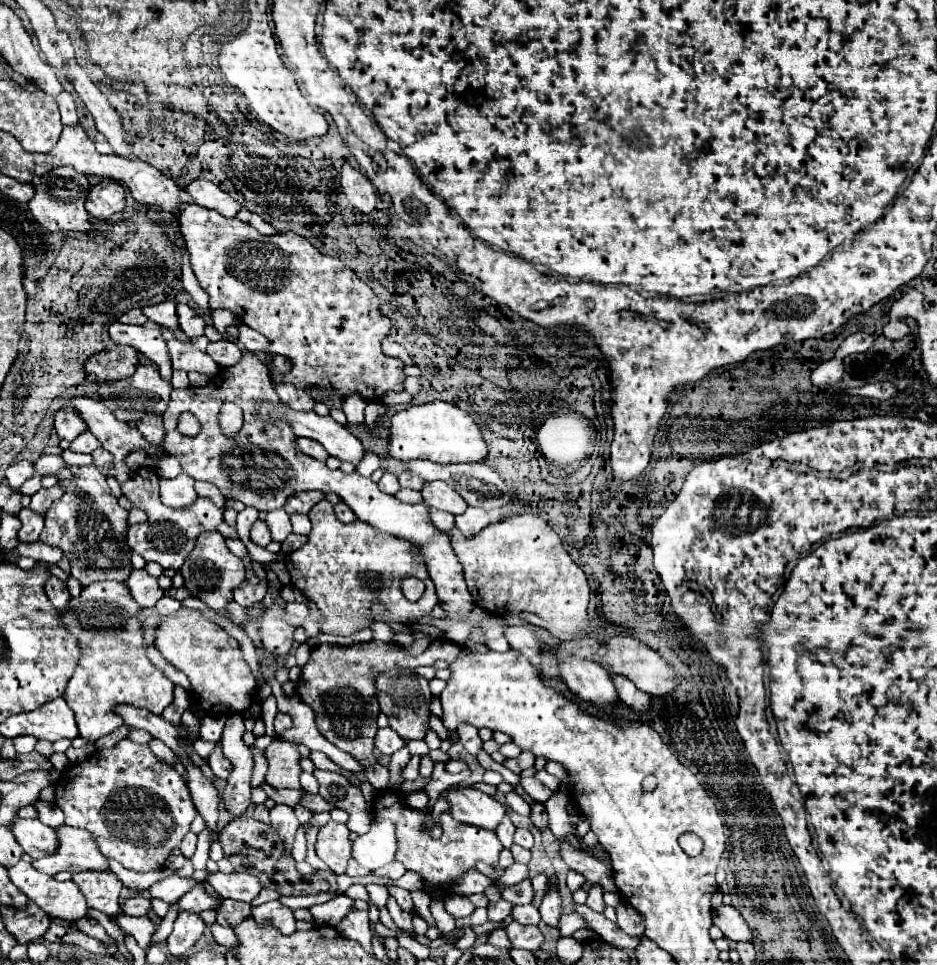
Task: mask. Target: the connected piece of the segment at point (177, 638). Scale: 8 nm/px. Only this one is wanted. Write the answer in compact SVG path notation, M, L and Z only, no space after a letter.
M181 609L171 617L165 617L155 629L155 647L169 663L187 675L193 697L199 701L199 705L203 705L205 713L241 713L253 703L257 685L251 669L243 661L239 643L229 637L219 625L205 619L201 611Z

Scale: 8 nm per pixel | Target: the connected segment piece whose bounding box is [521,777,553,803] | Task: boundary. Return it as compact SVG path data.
M533 777L521 779L521 787L523 787L535 801L539 801L539 803L545 803L545 801L553 795L553 791L551 791L549 787L545 787L543 783L539 783L539 781L533 779Z

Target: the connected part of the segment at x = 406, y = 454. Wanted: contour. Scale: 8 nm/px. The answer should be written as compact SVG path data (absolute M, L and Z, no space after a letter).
M431 401L423 405L413 405L405 411L395 411L391 417L387 433L389 457L409 461L409 459L429 459L435 463L475 463L487 455L487 445L481 437L477 423L467 411L445 403Z

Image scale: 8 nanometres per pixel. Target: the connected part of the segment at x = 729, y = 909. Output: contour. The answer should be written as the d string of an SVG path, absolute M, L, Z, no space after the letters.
M721 905L721 907L713 909L713 925L717 925L725 933L725 937L729 937L733 941L751 939L751 931L749 931L745 919L733 905Z

